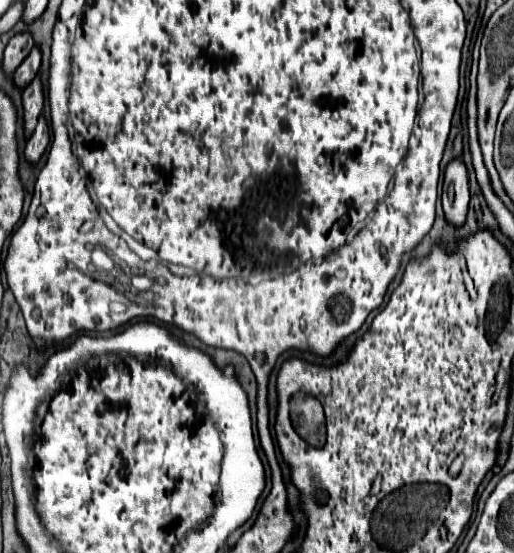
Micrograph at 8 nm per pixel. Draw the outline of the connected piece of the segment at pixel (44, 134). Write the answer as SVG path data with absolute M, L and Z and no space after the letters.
M41 115L41 117L39 117L39 123L37 123L37 127L35 127L35 131L31 133L31 137L29 137L29 141L27 141L25 157L27 157L29 161L37 163L39 157L43 155L47 143L49 143L49 123L47 123L45 115Z

